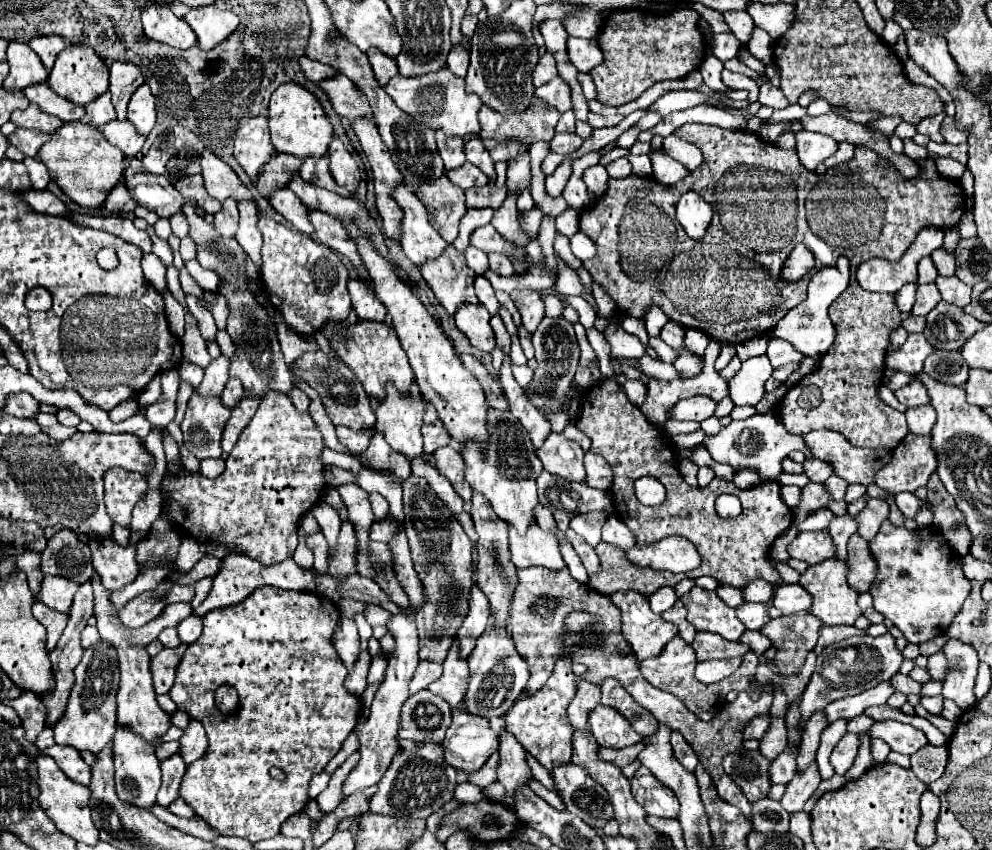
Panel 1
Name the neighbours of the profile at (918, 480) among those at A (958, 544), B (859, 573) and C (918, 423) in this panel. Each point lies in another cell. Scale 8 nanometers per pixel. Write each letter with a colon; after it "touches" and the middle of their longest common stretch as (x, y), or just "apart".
A: touches (929, 478)
B: apart
C: touches (919, 434)

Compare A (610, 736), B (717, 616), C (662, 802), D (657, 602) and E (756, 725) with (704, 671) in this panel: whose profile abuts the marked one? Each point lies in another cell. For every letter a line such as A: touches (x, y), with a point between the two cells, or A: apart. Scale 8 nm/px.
A: apart
B: apart
C: apart
D: apart
E: apart

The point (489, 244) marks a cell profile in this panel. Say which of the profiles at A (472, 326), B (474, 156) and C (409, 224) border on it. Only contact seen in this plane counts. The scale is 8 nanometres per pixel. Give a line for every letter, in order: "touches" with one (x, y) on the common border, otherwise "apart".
A: apart
B: apart
C: apart

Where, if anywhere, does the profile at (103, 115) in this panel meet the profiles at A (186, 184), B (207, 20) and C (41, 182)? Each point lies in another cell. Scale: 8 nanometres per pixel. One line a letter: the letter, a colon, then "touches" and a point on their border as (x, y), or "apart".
A: apart
B: apart
C: apart

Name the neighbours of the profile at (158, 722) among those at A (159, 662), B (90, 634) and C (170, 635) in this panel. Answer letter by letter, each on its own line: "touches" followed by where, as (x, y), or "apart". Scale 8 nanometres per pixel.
A: touches (151, 676)
B: touches (98, 632)
C: touches (164, 629)

